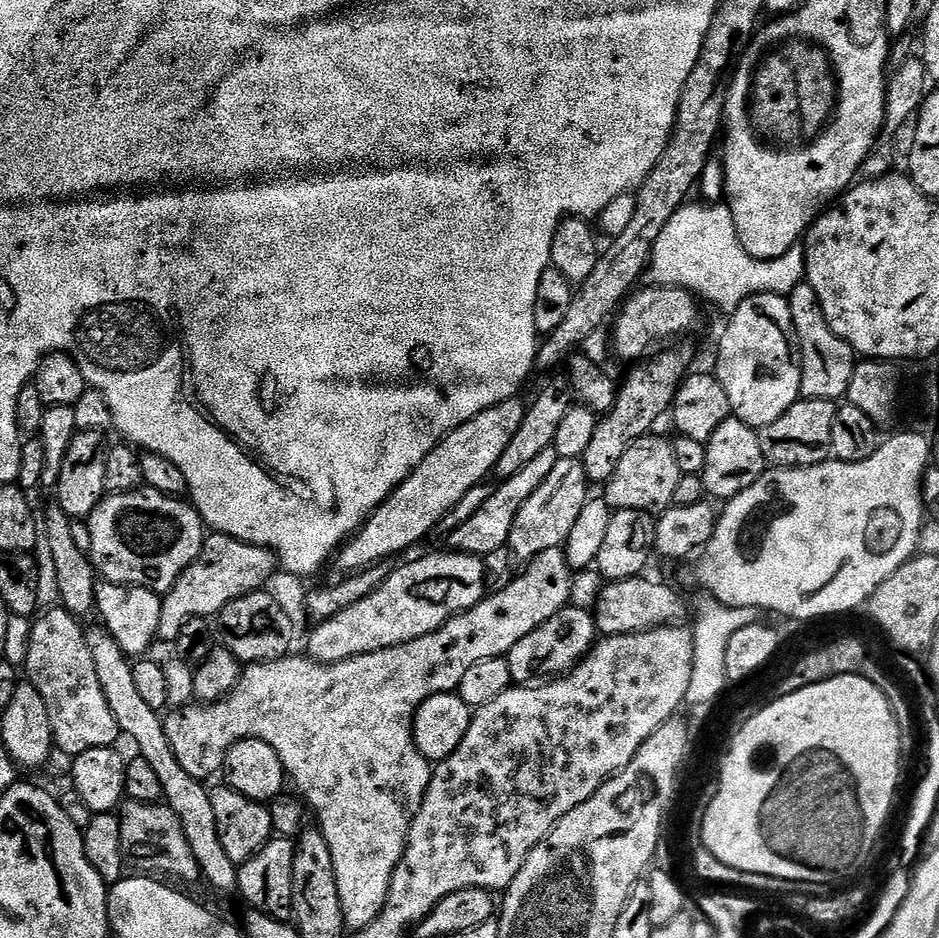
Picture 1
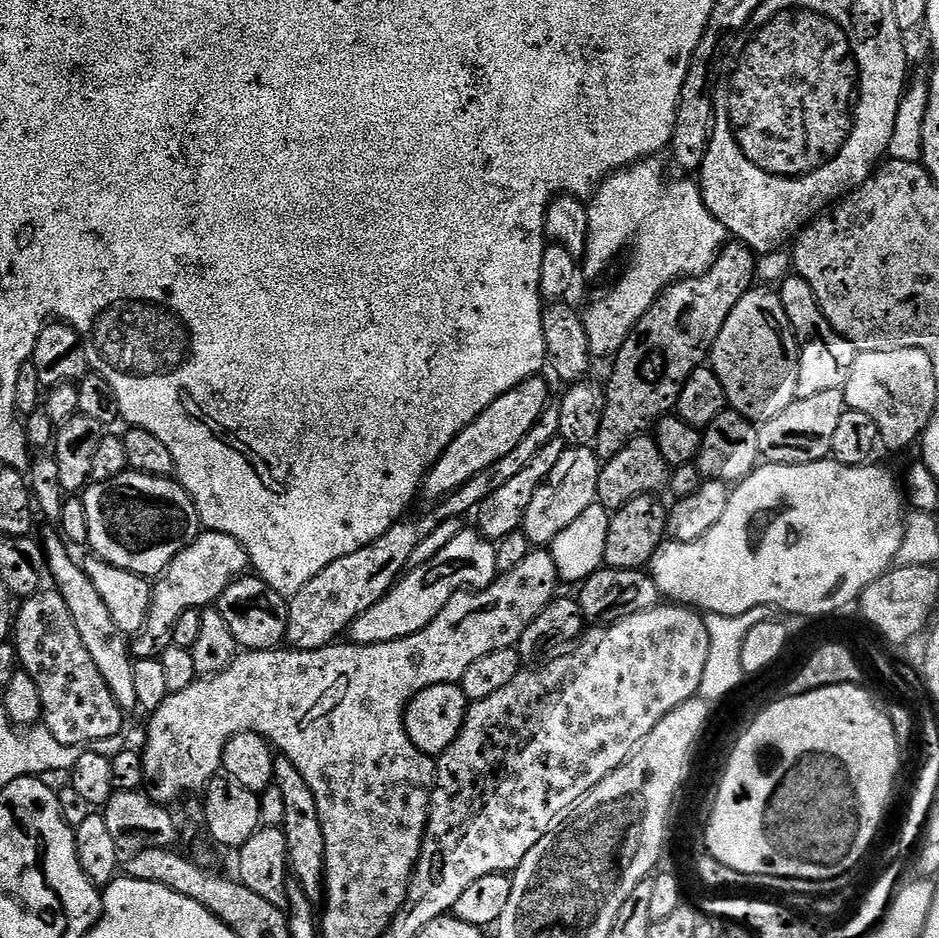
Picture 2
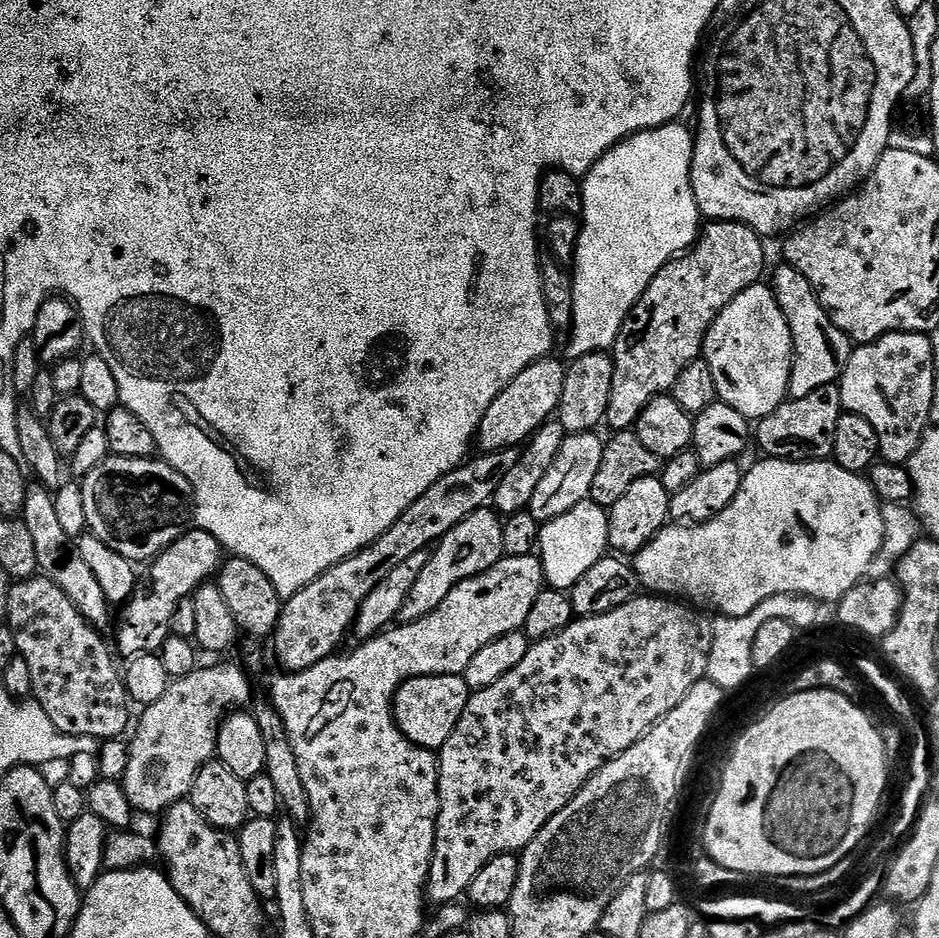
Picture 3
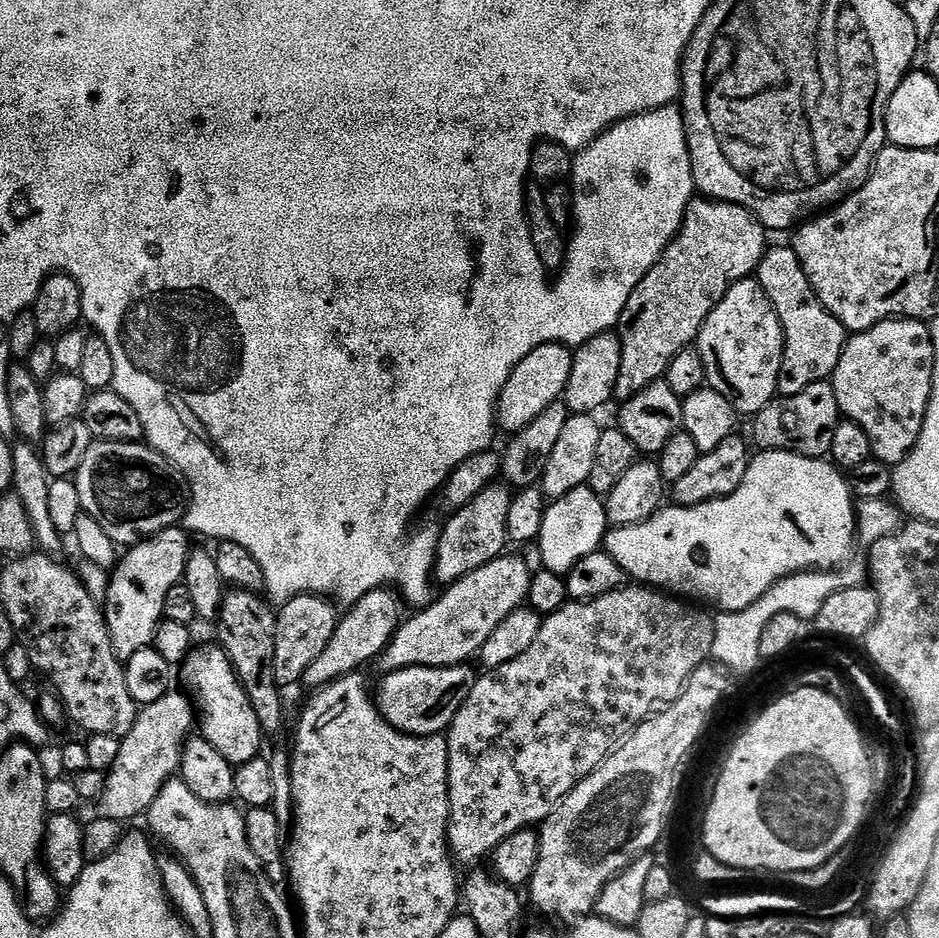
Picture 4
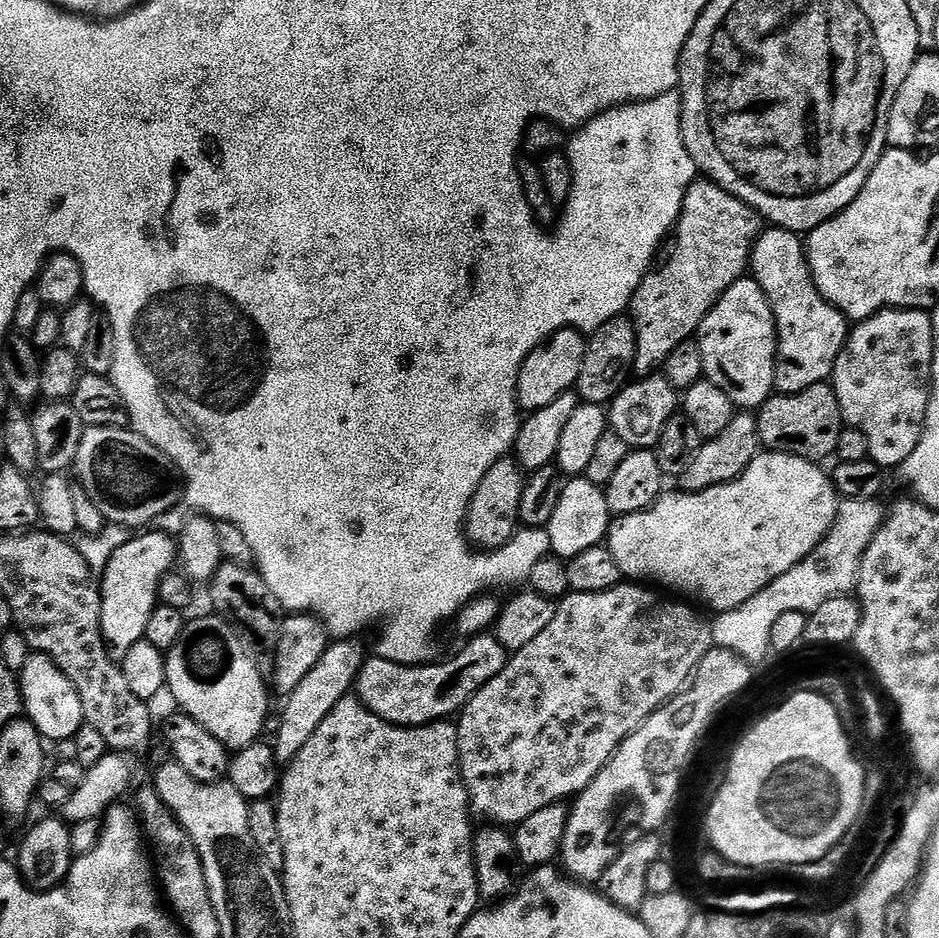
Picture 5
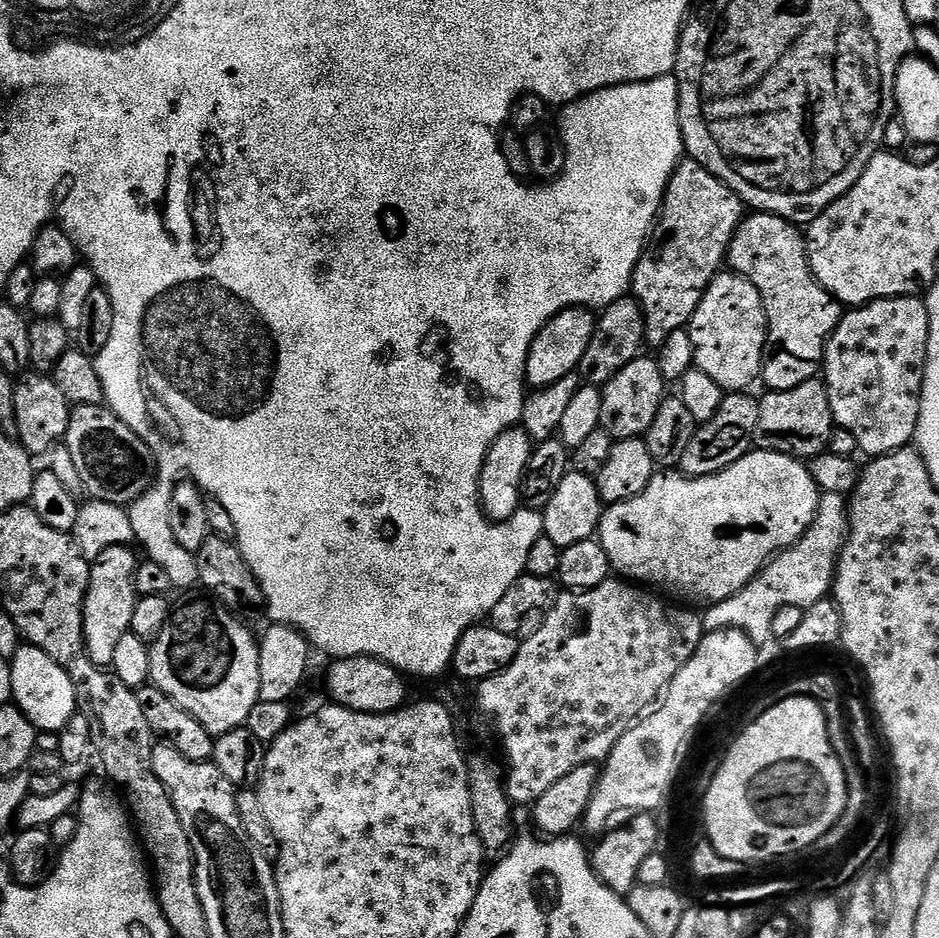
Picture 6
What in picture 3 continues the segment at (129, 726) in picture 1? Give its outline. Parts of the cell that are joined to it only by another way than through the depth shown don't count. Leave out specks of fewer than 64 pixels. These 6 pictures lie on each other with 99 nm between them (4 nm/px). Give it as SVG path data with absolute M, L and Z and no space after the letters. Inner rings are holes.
M29 485L26 502L20 515L33 537L40 572L58 585L62 592L74 602L75 608L87 621L96 628L107 629L106 626L110 622L110 611L112 611L111 605L102 592L98 578L91 573L90 566L83 561L79 543L72 536L66 534L66 530L59 523L58 514L55 513L54 500L53 493L45 486Z

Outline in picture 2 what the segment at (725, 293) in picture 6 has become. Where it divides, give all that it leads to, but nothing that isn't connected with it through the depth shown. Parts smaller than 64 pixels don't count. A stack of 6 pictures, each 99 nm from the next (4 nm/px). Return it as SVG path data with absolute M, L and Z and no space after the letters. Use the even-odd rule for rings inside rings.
M753 286L738 301L722 325L720 332L715 333L710 349L710 367L718 378L724 391L727 407L742 416L755 417L756 408L760 408L772 396L772 391L780 384L780 375L784 372L784 363L789 363L790 352L784 349L784 332L786 336L786 310L782 310L782 302L771 287Z

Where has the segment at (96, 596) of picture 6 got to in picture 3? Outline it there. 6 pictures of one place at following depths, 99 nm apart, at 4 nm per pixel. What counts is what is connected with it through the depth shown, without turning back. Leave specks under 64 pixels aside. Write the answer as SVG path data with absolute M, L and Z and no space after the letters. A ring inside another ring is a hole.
M189 527L172 545L151 561L148 581L143 581L129 598L127 604L119 609L120 625L116 628L116 644L119 655L124 658L146 656L159 653L160 647L172 630L174 610L178 602L187 600L197 588L209 583L217 575L222 563L222 549L218 538L206 530Z

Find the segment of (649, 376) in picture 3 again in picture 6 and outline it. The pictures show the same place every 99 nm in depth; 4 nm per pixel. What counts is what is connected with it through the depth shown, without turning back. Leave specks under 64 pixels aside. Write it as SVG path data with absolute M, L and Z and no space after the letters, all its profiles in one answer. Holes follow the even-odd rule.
M691 158L681 159L676 167L668 189L664 195L664 205L656 226L648 242L648 247L640 256L638 266L632 275L631 295L641 310L644 311L644 325L646 326L645 341L649 345L659 346L674 334L674 330L687 328L692 315L698 310L698 302L706 294L710 282L720 275L728 259L728 247L736 233L736 227L746 215L746 205L740 195L730 190L706 166Z

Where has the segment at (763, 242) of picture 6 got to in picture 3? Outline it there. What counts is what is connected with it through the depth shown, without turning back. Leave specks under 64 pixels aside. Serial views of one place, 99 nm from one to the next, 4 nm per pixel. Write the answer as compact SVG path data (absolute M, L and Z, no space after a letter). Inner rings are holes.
M787 262L781 263L781 268L770 279L770 287L782 314L786 314L786 322L792 335L789 397L793 400L806 398L806 394L814 394L814 390L822 386L837 383L854 347L848 335L834 326L810 282L802 278L797 268L790 267Z

